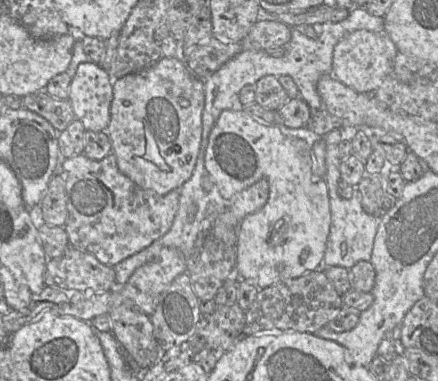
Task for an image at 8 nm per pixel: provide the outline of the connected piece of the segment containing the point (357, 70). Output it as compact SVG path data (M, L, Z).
M353 31L345 35L334 48L332 75L358 93L373 94L392 73L397 53L396 45L385 31Z

